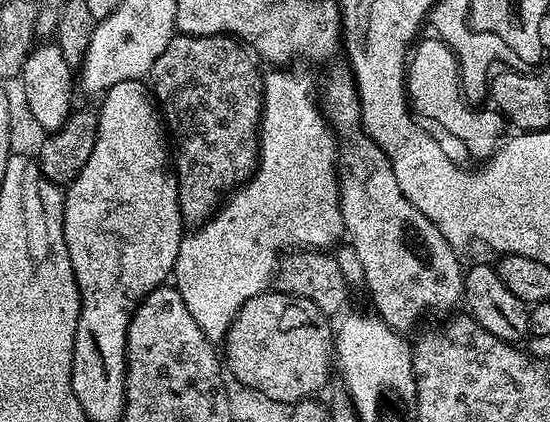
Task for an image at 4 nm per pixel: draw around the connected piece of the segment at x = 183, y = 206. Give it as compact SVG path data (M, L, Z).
M177 34L167 50L155 58L151 91L163 109L175 149L179 210L186 225L200 226L212 218L226 197L257 170L265 86L262 69L257 69L256 63L231 36Z

